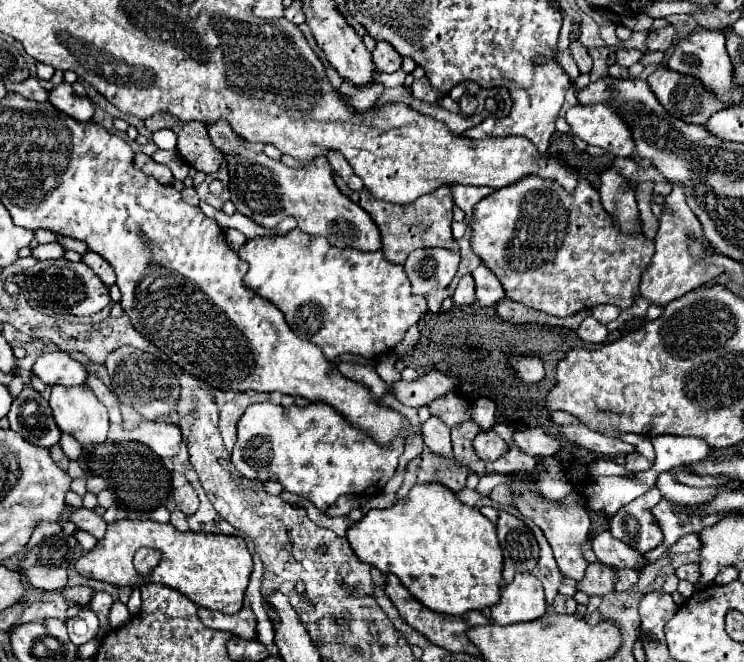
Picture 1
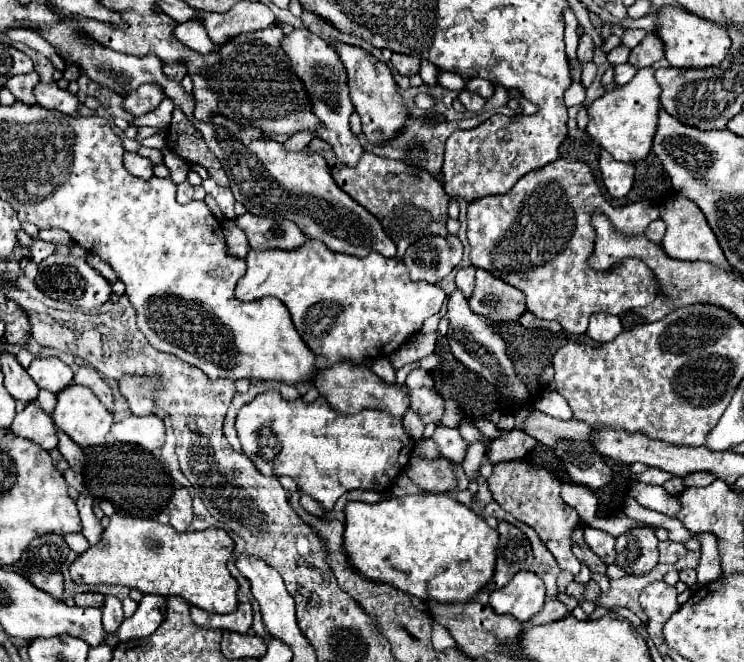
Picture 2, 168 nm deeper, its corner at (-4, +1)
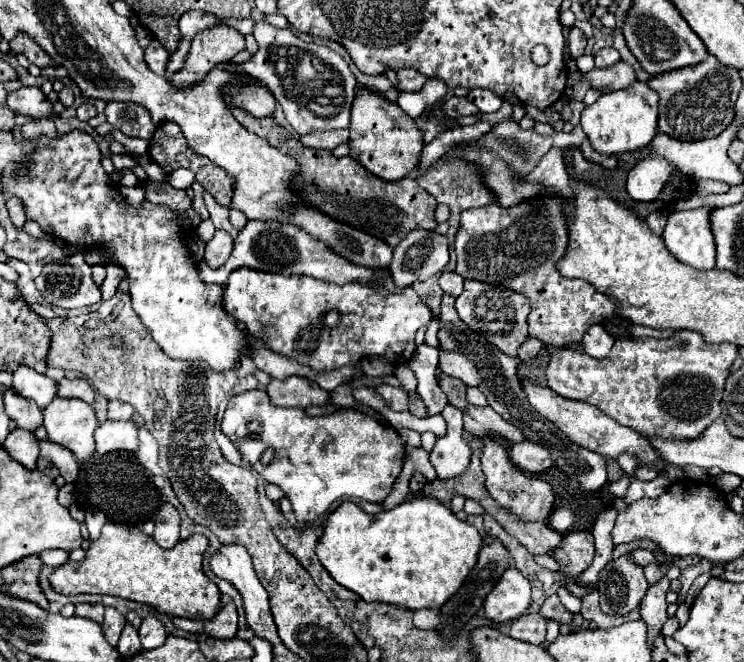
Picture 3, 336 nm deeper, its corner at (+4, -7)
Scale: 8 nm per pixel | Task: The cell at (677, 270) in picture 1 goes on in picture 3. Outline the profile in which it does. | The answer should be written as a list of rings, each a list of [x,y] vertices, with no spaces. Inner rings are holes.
[[[711,208],[673,212],[667,218],[663,240],[673,256],[697,270],[715,268],[715,240],[711,232]]]

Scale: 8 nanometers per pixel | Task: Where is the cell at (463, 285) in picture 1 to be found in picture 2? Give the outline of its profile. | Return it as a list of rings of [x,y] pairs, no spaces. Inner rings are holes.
[[[475,266],[459,268],[459,272],[455,276],[455,284],[469,298],[473,294],[473,288],[475,288]]]

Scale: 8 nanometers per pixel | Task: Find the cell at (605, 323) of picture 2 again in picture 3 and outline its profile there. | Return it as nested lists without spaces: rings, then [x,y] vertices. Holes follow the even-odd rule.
[[[599,324],[591,326],[583,336],[583,350],[597,360],[605,358],[609,354],[611,346],[613,346],[613,338]]]

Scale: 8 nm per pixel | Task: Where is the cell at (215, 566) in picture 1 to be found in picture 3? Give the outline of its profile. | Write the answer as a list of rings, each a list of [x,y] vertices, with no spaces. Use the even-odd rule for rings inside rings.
[[[105,524],[101,536],[91,542],[85,560],[67,562],[55,568],[49,576],[49,584],[55,592],[65,596],[109,594],[147,604],[161,614],[207,620],[219,610],[219,588],[201,570],[203,552],[207,546],[207,538],[195,534],[187,540],[181,540],[175,548],[163,550],[137,526]]]

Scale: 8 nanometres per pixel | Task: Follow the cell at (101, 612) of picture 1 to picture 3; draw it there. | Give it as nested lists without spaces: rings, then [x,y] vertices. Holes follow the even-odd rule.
[[[105,608],[105,622],[103,622],[103,632],[105,638],[111,646],[117,646],[121,630],[125,626],[125,616],[119,614],[115,608]]]

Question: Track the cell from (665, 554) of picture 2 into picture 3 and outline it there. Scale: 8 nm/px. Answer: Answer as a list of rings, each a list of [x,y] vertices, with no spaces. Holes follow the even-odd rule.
[[[635,548],[633,552],[631,552],[631,556],[629,556],[629,560],[633,562],[633,564],[641,564],[641,566],[645,566],[645,564],[649,564],[651,562],[651,552],[649,550],[641,550],[641,548]]]

